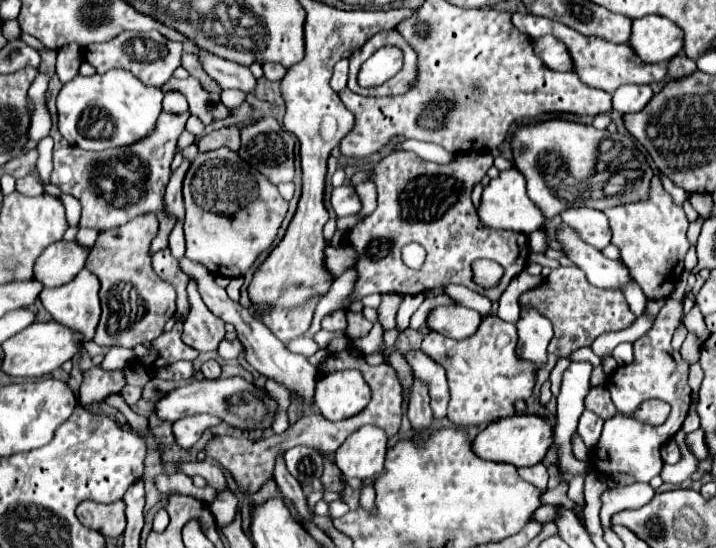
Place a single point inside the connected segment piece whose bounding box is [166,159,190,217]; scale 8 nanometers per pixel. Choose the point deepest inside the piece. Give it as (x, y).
(174, 188)

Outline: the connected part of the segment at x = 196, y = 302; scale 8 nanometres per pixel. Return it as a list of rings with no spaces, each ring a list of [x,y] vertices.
[[[190,279],[188,283],[188,301],[190,313],[184,319],[184,341],[198,351],[216,349],[226,335],[224,321],[210,313],[210,309],[206,307],[198,293],[194,279]]]

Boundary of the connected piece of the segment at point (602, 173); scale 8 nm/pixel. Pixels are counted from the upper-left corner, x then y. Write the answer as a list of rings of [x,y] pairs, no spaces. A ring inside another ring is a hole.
[[[562,119],[520,127],[512,137],[512,153],[518,171],[526,177],[528,197],[540,207],[544,221],[560,215],[572,207],[610,209],[616,205],[628,205],[648,201],[650,181],[654,171],[634,151],[634,139],[630,135],[610,135],[590,125],[570,123]],[[610,141],[610,157],[602,157],[600,145]],[[560,159],[564,167],[564,179],[560,179]]]

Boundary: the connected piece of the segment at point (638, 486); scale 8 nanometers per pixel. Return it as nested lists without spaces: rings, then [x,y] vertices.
[[[632,483],[616,489],[606,489],[602,493],[602,509],[600,509],[600,520],[602,527],[606,529],[611,526],[611,518],[614,513],[622,509],[636,509],[648,503],[654,495],[654,489],[646,483]]]

